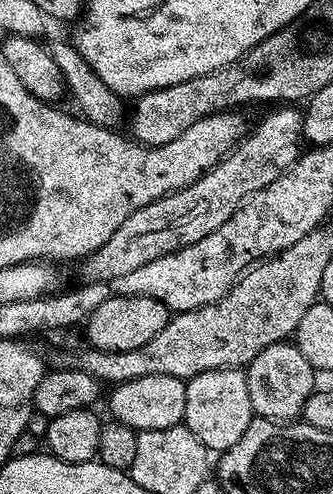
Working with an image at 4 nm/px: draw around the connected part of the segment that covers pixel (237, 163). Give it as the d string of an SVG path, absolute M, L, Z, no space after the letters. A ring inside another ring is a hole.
M276 107L273 113L262 118L257 125L236 144L235 149L223 157L210 171L206 171L194 182L176 193L166 195L130 215L98 251L83 258L85 282L109 281L126 275L150 259L170 255L187 245L206 239L210 231L218 231L230 215L254 191L262 191L266 183L274 183L278 175L286 172L302 152L304 118L296 107Z

